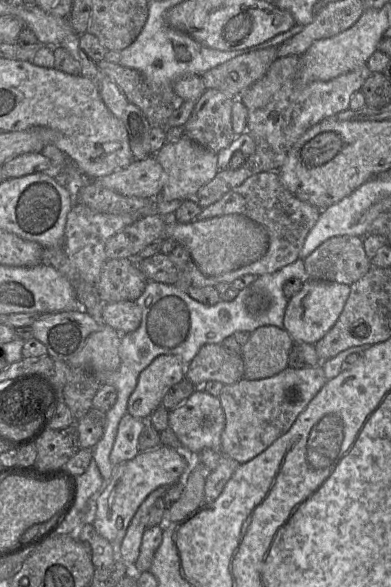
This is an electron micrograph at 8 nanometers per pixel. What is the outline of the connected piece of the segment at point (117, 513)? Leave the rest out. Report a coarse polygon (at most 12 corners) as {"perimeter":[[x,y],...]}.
{"perimeter":[[160,445],[115,465],[93,526],[113,545],[146,497],[183,480],[191,457]]}

